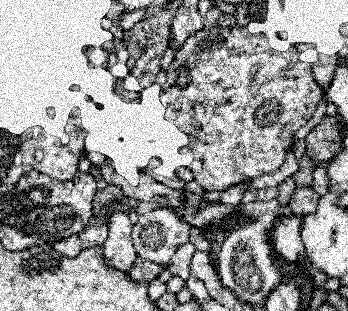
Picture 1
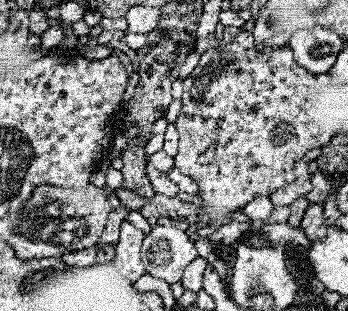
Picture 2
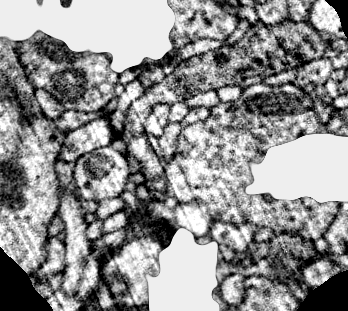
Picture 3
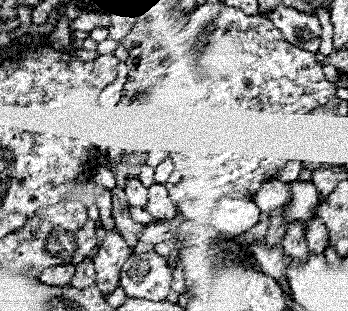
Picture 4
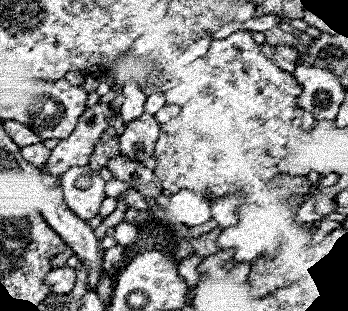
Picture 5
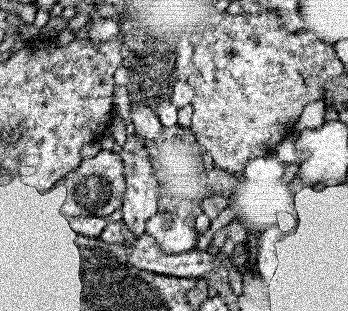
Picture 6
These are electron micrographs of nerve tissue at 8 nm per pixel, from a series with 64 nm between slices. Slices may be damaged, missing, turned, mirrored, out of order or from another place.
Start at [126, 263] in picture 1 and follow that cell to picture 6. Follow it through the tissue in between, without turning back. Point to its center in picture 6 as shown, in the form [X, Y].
[142, 192]

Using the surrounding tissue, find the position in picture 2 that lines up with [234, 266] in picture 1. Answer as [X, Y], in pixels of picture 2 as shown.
[245, 284]

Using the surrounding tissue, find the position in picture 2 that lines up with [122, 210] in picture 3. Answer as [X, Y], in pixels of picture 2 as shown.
[205, 260]

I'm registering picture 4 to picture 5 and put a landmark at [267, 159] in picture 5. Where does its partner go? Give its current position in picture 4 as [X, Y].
[293, 100]

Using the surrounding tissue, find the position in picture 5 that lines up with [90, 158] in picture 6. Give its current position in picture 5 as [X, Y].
[66, 82]

